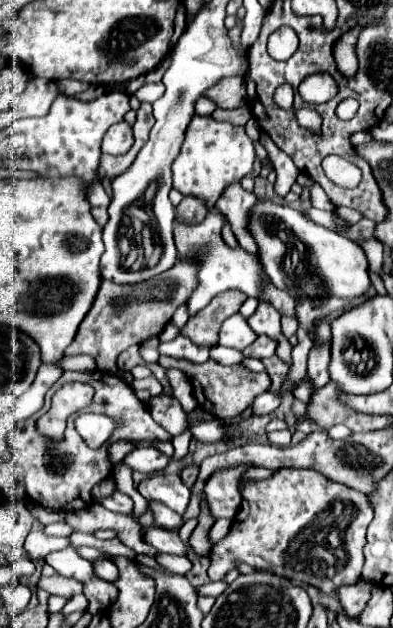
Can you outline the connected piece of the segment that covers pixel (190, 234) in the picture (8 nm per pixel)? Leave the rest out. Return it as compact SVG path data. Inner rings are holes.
M209 211L207 217L199 225L177 225L175 227L177 251L181 255L191 253L191 255L199 257L199 285L187 301L189 315L191 317L197 315L217 293L227 291L227 289L239 289L249 297L263 297L265 301L271 301L271 305L275 305L277 311L281 311L285 315L295 315L295 299L293 297L289 297L281 289L275 289L271 283L267 287L261 285L259 261L255 257L251 257L247 251L243 251L241 247L239 249L229 249L223 243L221 231L219 231L219 217L223 217L223 215L215 213L215 211Z

